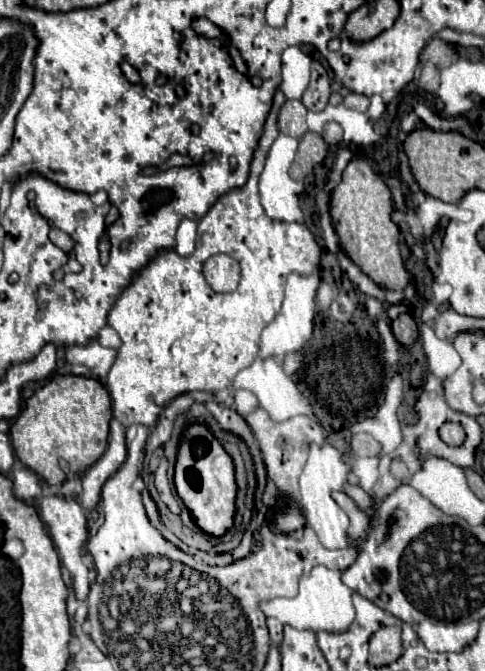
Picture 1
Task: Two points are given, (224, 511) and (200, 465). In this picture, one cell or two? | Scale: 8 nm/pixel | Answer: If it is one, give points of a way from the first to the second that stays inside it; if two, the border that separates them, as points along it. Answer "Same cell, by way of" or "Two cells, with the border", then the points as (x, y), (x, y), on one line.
Same cell, by way of (216, 487)

